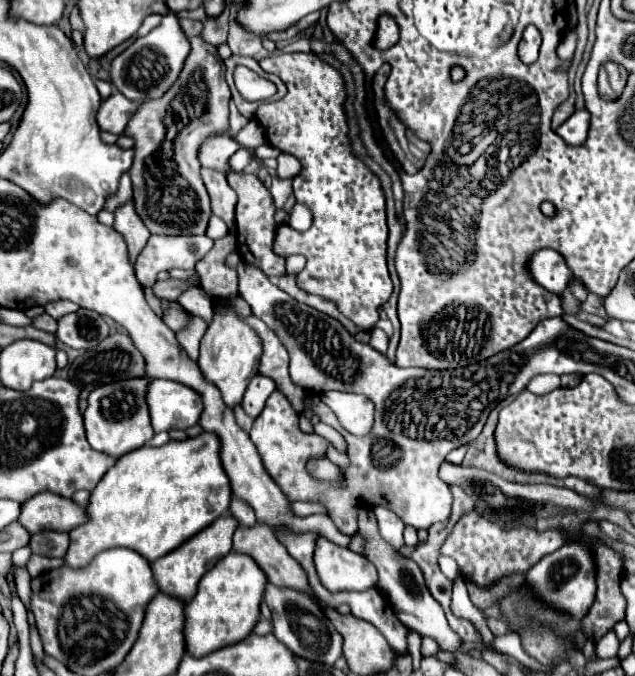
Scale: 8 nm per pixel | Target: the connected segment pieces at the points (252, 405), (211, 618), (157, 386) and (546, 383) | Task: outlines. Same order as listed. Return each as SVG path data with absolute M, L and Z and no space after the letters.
M257 374L257 376L249 382L249 386L247 386L245 394L243 394L241 408L243 408L251 418L257 418L257 416L261 414L265 402L267 402L267 398L273 394L273 390L275 390L273 382L271 382L269 378Z
M229 552L229 556L221 558L203 578L197 590L197 596L185 604L185 642L187 652L191 656L207 656L223 646L237 644L259 622L259 606L267 588L267 576L259 568L259 564L239 552Z
M149 380L145 400L155 432L195 426L201 414L201 396L171 380Z
M541 374L541 376L535 376L527 384L527 390L533 392L533 394L549 394L549 392L553 392L559 386L561 386L561 382L559 382L557 374Z

